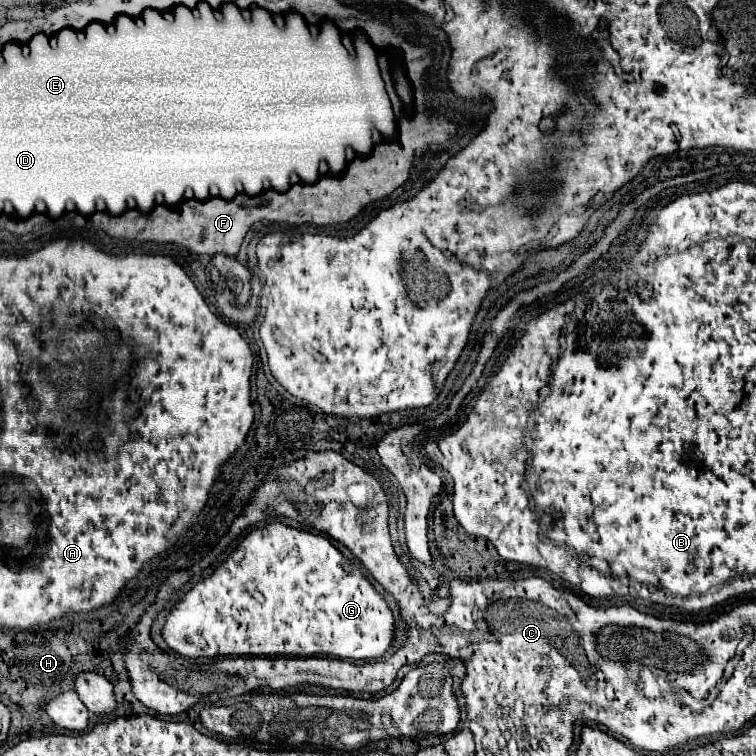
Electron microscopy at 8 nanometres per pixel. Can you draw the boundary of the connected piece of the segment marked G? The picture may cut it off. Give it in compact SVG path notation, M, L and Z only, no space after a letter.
M271 522L267 526L251 530L243 540L237 544L237 548L229 554L225 562L217 566L217 570L197 582L185 596L179 600L167 614L165 626L163 626L163 640L167 646L185 656L185 658L223 658L223 656L331 656L331 658L343 658L343 660L371 660L371 658L381 658L393 644L395 638L395 628L397 620L387 604L387 600L375 590L375 586L369 582L369 578L349 560L345 558L323 534L313 534L309 530L301 528L291 528L281 522Z

